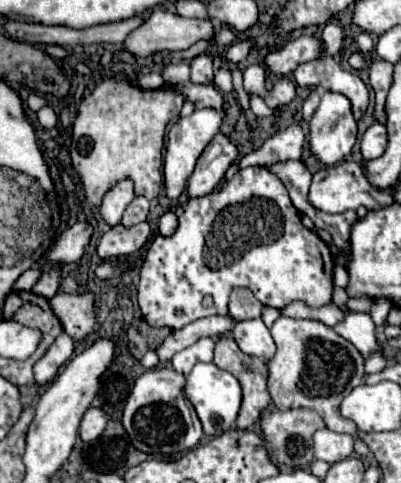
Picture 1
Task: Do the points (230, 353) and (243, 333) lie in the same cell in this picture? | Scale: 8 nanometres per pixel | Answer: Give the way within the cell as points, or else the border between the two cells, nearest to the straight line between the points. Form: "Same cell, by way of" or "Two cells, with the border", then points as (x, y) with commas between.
Two cells, with the border (231, 335), (242, 352), (267, 361)

